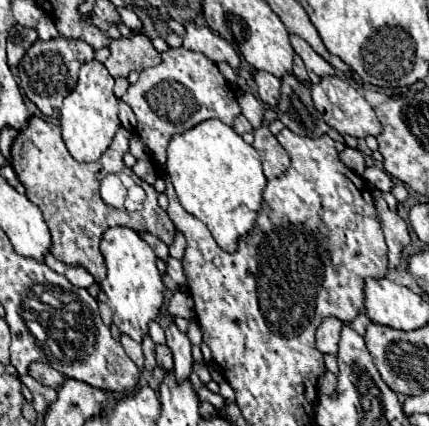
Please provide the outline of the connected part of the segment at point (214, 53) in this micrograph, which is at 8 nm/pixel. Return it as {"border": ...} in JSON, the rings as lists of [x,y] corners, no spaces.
{"border":[[[186,23],[182,47],[190,49],[190,51],[200,51],[200,53],[208,55],[214,63],[226,61],[234,69],[238,69],[238,65],[240,65],[238,51],[218,33],[214,33],[210,27],[198,27],[196,23]]]}

